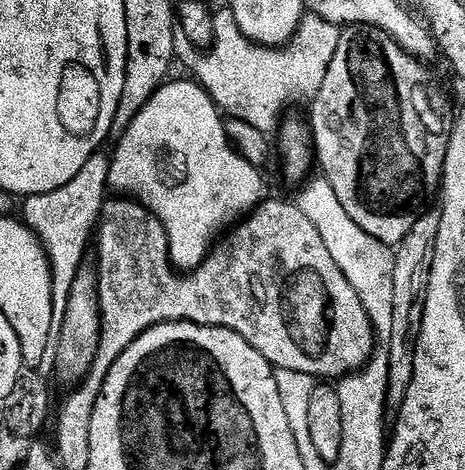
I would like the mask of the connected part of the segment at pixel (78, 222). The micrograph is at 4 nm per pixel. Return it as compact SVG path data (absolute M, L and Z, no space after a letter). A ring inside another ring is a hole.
M96 153L71 182L58 190L27 197L24 201L23 219L28 227L39 236L52 266L52 301L55 314L62 318L69 305L70 290L78 270L85 263L84 254L94 236L103 215L108 198L109 166L111 159Z

